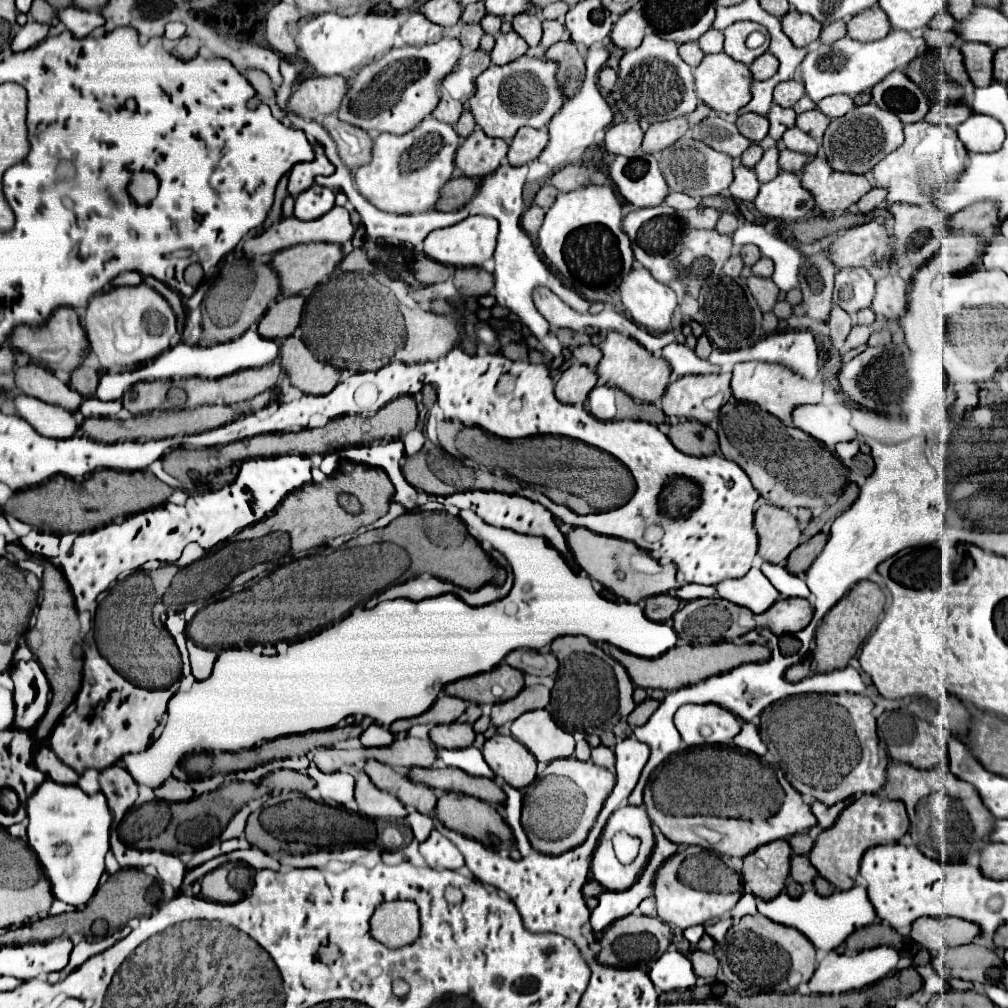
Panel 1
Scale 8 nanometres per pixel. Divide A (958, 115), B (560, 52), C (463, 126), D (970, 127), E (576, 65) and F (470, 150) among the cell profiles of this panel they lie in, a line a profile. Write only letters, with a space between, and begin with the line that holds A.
A
B E
C
D
F

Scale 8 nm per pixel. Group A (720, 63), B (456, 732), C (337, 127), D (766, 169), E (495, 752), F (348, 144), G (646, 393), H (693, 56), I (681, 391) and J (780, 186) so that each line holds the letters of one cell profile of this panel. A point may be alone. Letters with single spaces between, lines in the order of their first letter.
A
B
C F
D
E
G
H
I
J

